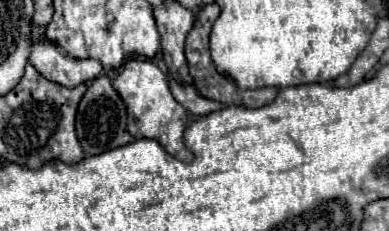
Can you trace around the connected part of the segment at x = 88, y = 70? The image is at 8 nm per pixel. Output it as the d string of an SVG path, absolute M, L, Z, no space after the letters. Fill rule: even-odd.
M33 43L29 63L49 81L65 87L75 87L103 73L103 65L95 59L71 59L59 51L55 43Z

